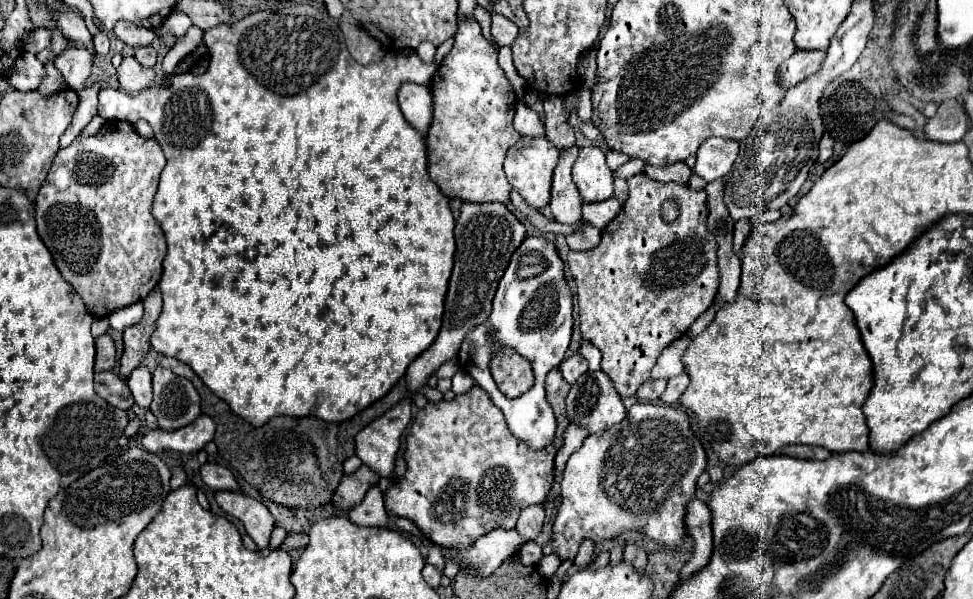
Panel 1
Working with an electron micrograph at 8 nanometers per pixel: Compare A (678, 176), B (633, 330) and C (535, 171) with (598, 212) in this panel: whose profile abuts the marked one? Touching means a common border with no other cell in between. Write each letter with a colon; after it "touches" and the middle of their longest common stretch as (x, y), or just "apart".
A: apart
B: touches (614, 217)
C: apart

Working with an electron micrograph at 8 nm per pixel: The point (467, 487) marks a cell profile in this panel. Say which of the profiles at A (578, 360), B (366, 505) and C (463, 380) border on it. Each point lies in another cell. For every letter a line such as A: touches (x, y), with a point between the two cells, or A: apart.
A: touches (562, 377)
B: touches (410, 522)
C: touches (467, 390)

